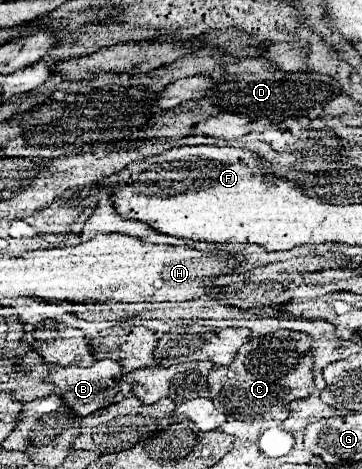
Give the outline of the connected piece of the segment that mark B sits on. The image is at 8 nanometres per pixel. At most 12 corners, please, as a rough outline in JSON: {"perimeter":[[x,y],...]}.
{"perimeter":[[116,360],[46,380],[80,418],[130,394]]}

